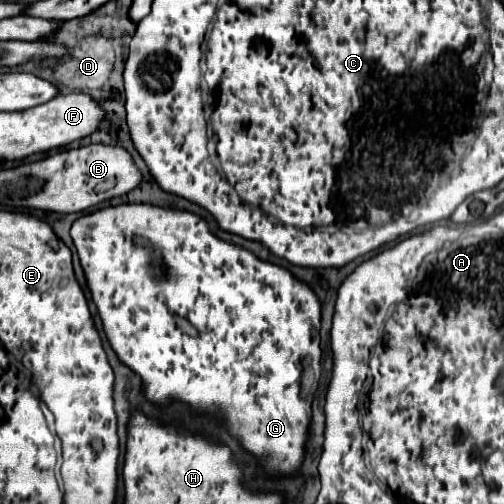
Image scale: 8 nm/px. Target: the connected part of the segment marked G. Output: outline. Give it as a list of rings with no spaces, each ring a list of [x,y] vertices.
[[[153,204],[109,206],[75,220],[75,224],[71,226],[71,238],[75,242],[81,268],[85,272],[89,292],[103,320],[105,336],[111,348],[115,350],[115,354],[119,356],[119,360],[141,378],[141,390],[145,398],[155,406],[169,406],[171,402],[183,402],[197,414],[209,414],[217,418],[239,442],[239,446],[247,454],[257,458],[257,464],[265,470],[269,478],[285,478],[297,474],[307,452],[307,430],[313,416],[313,396],[319,388],[319,378],[321,378],[321,346],[319,346],[321,302],[317,300],[313,290],[305,282],[299,282],[283,266],[259,260],[253,252],[223,242],[219,236],[211,232],[209,224],[201,216],[187,210],[161,208]]]

